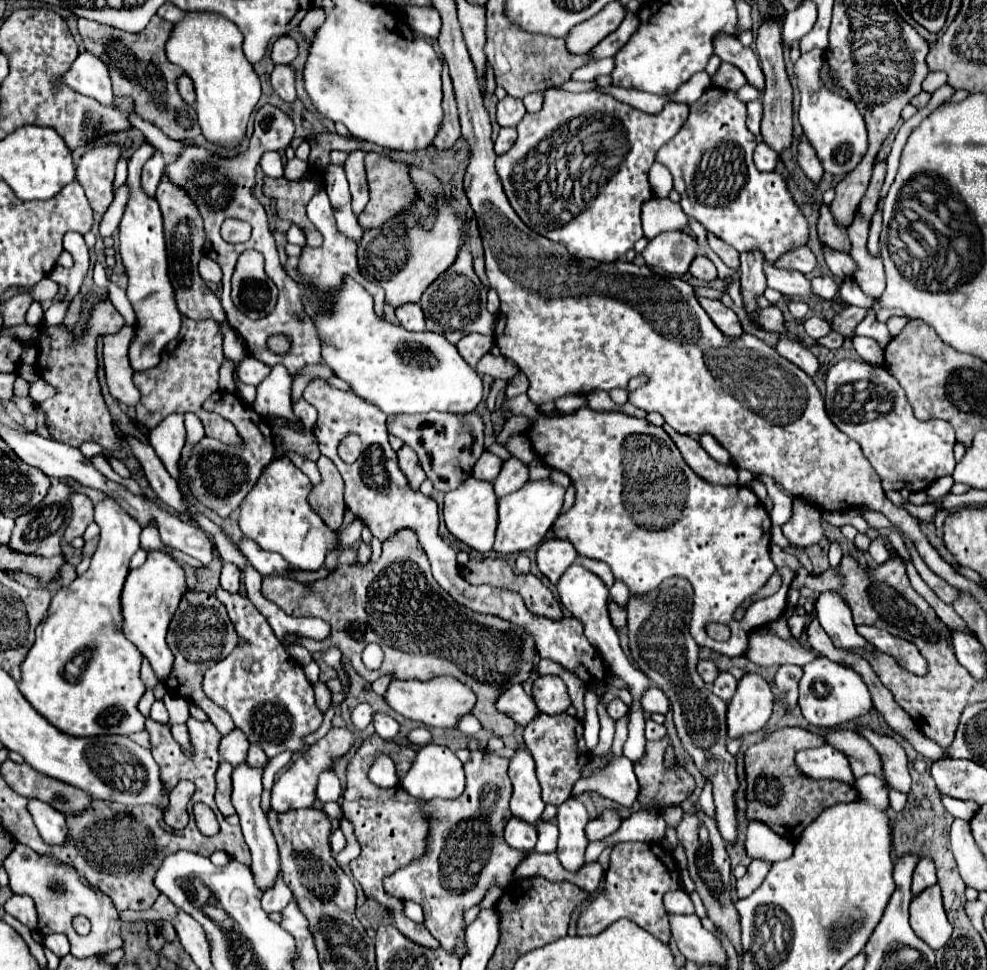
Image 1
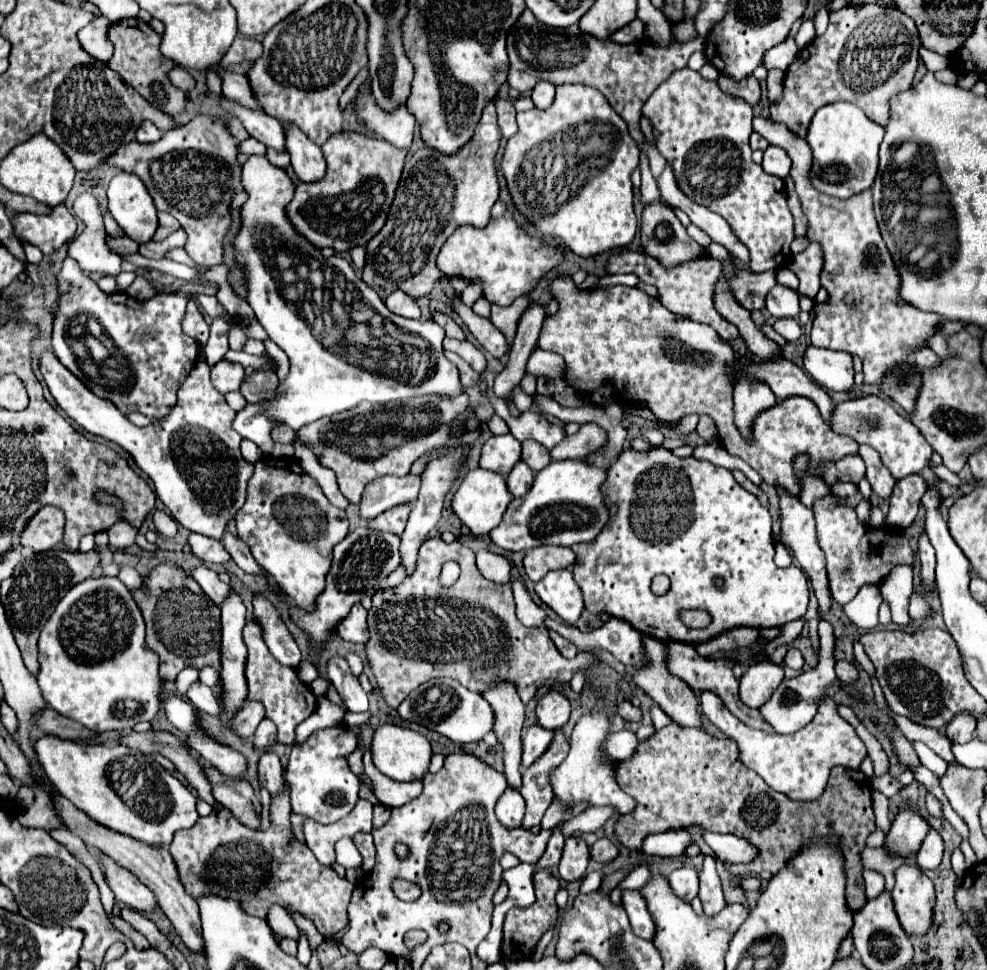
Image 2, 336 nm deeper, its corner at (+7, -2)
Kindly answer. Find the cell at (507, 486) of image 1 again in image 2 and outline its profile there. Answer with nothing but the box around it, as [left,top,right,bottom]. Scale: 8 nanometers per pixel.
[507,462,535,498]

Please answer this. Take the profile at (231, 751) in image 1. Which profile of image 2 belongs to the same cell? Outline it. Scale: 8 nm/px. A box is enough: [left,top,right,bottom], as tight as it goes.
[233,700,265,740]

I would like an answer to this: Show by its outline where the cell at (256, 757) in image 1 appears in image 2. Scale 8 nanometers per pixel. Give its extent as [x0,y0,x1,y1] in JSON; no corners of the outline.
[253,718,277,750]

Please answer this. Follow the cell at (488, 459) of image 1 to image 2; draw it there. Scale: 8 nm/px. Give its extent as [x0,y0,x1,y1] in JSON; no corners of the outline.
[479,434,521,476]

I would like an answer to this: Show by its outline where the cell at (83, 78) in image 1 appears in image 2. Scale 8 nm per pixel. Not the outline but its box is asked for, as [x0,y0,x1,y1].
[77,18,113,62]

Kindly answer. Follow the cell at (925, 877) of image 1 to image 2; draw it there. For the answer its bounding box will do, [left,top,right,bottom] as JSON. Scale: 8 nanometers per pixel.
[917,828,943,870]

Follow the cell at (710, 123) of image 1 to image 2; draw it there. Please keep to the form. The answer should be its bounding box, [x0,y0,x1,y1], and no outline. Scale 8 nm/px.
[643,68,793,272]

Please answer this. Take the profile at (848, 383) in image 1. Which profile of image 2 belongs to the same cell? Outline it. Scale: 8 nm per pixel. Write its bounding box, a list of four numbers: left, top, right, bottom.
[831,396,931,480]

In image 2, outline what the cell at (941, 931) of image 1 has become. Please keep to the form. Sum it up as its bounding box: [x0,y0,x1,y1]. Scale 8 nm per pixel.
[891,864,935,934]

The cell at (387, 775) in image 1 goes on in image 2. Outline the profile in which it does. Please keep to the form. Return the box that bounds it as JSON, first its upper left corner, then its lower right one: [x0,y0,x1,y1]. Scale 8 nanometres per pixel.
[285,726,359,824]

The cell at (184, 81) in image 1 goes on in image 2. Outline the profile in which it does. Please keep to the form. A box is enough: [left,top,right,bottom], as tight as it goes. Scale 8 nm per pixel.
[169,66,195,92]

